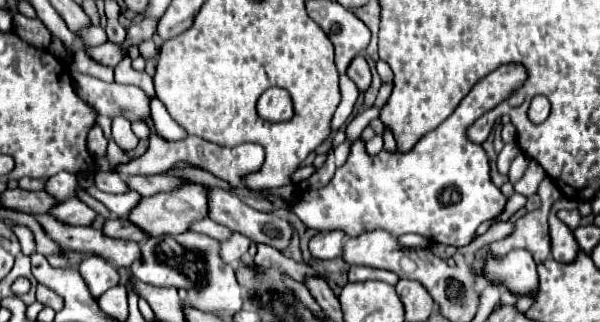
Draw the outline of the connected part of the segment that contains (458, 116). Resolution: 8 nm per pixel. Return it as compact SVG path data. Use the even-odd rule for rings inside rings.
M523 65L502 66L483 77L469 95L463 97L453 115L437 129L423 135L407 153L383 149L377 155L369 155L365 141L361 137L355 139L345 165L335 171L335 177L321 189L299 193L297 201L291 203L295 215L311 229L339 229L349 237L365 233L355 227L365 225L367 231L383 229L393 237L417 233L427 239L433 237L431 241L435 243L467 245L475 237L477 227L497 217L507 201L489 177L489 159L483 147L465 137L465 129L483 115L485 107L497 106L527 79ZM485 95L489 97L487 105L483 101Z

